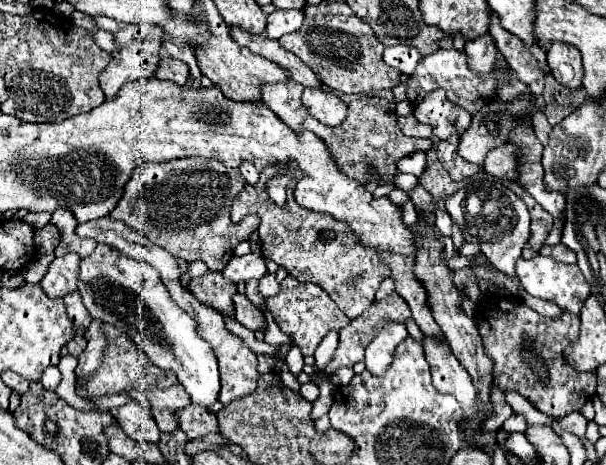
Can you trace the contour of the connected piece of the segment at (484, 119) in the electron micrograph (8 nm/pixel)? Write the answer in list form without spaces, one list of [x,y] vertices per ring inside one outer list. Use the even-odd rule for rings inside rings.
[[[529,93],[527,97],[519,97],[519,99],[513,99],[513,101],[491,101],[489,105],[483,105],[483,109],[473,115],[471,127],[463,133],[463,137],[459,141],[459,149],[457,149],[459,155],[469,163],[481,165],[481,161],[485,161],[485,153],[489,153],[489,149],[495,149],[495,147],[509,141],[511,129],[521,125],[521,121],[531,123],[533,115],[539,111],[537,99],[539,99],[537,95]]]

